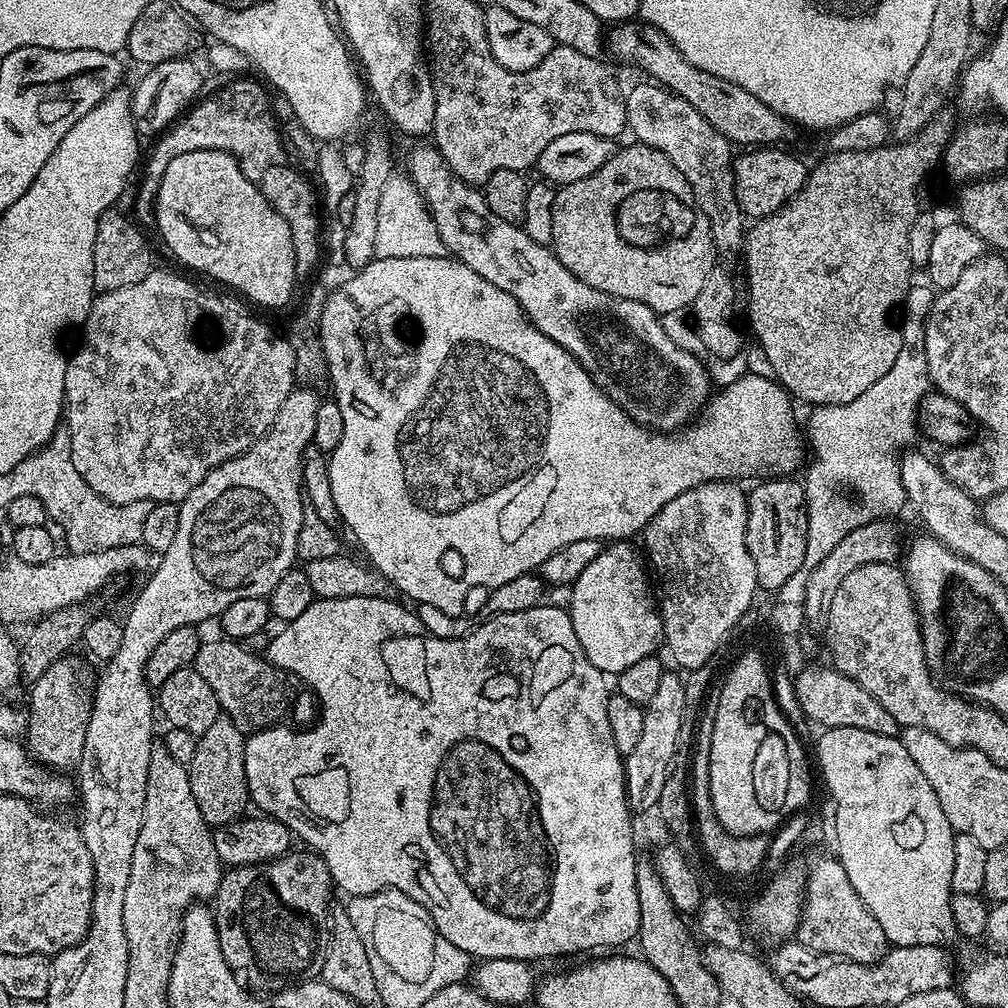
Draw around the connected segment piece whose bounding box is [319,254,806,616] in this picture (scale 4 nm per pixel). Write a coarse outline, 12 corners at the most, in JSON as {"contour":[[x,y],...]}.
{"contour":[[445,254],[327,293],[343,527],[465,615],[806,464],[735,377],[643,428]]}

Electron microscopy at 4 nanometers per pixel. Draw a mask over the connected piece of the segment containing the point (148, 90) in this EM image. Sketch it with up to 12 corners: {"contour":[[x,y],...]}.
{"contour":[[151,65],[131,89],[141,137],[159,137],[205,87],[199,66]]}

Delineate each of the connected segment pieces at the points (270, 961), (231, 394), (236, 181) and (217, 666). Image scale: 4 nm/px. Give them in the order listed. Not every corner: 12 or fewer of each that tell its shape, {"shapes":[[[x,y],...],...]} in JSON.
{"shapes":[[[311,850],[228,868],[222,958],[249,989],[319,977],[332,875]],[[153,270],[66,366],[74,470],[179,505],[297,383],[240,304]],[[222,150],[166,166],[154,225],[268,308],[298,287],[286,218]],[[201,643],[194,667],[245,734],[277,727],[289,679],[243,643]]]}

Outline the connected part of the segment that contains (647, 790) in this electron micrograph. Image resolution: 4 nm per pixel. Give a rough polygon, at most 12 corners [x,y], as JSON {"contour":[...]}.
{"contour":[[665,670],[624,760],[628,805],[652,811],[678,750],[684,680]]}

